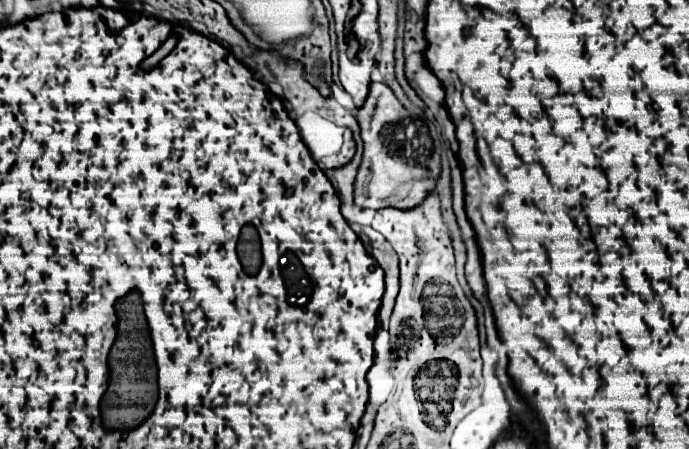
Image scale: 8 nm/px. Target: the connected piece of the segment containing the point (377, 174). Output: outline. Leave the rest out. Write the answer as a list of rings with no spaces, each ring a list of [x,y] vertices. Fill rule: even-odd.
[[[371,83],[365,103],[357,111],[363,139],[363,159],[355,177],[355,205],[363,209],[413,207],[433,189],[441,171],[443,137],[425,117],[413,117],[383,83]],[[409,117],[409,123],[401,123]],[[415,125],[415,131],[407,129]]]

